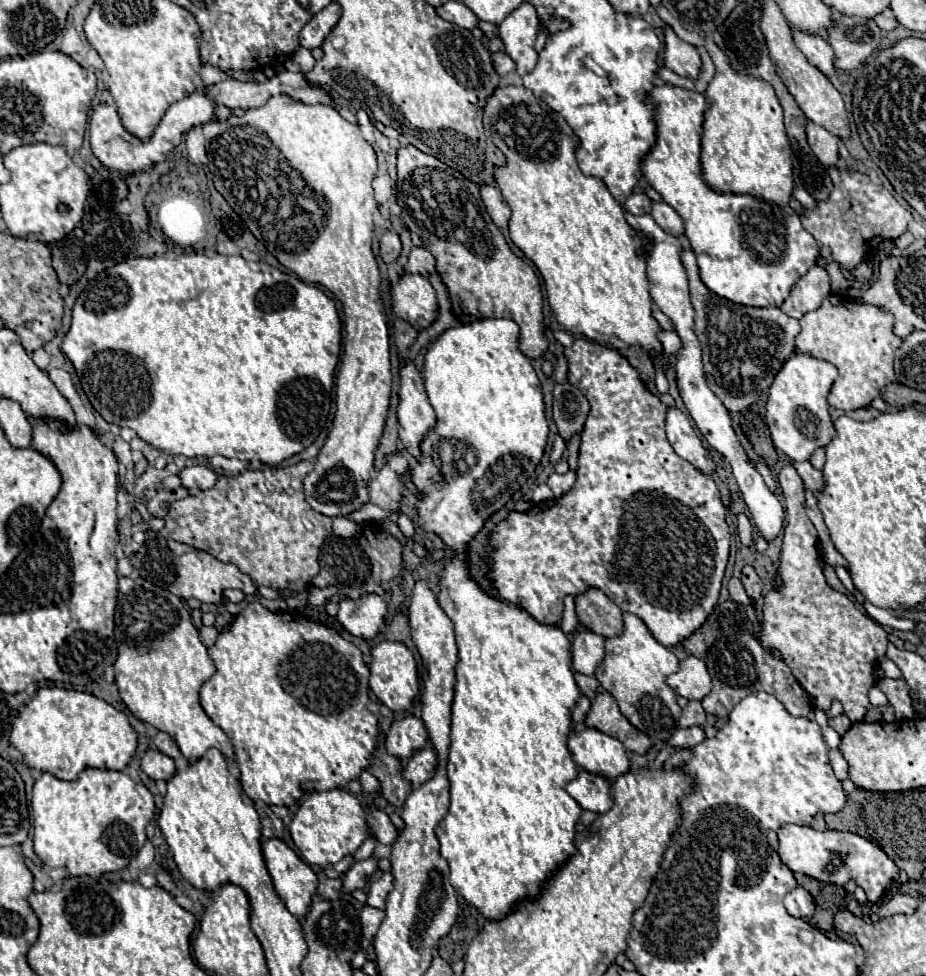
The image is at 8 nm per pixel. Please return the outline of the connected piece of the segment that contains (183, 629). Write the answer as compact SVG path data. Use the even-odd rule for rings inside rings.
M120 577L114 619L118 631L118 659L114 663L114 673L120 697L128 709L140 721L170 733L186 759L198 759L198 755L204 755L210 747L218 747L224 755L232 757L234 749L230 739L210 721L198 701L198 691L202 683L212 677L214 663L200 643L198 629L192 625L190 607L180 597L142 577ZM126 623L170 623L170 627L166 627L166 631L142 631L142 635L130 635Z

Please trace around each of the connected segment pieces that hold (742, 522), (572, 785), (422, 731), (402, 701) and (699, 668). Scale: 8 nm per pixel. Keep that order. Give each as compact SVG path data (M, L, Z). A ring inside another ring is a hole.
M738 513L738 537L744 545L752 545L752 523L746 513Z
M586 769L578 771L578 777L566 785L566 791L578 801L582 809L594 811L594 813L606 813L612 807L612 783L596 773L590 773Z
M406 715L402 719L394 719L388 735L386 735L386 751L402 761L410 759L416 751L420 751L428 741L428 731L424 723L414 717Z
M380 641L372 647L370 661L370 689L392 711L406 711L418 695L418 669L412 651L400 641Z
M694 655L686 657L680 663L680 669L670 677L666 677L666 683L668 687L674 689L676 695L682 695L684 699L696 699L696 701L704 699L712 689L710 675L704 661L700 661Z

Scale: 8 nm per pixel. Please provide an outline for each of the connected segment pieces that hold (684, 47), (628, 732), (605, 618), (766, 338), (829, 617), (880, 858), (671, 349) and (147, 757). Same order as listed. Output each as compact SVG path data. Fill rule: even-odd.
M662 25L660 29L664 33L664 65L678 75L698 79L702 63L696 47L682 41L668 25Z
M606 691L598 693L592 701L592 709L586 715L586 725L598 731L606 731L606 735L614 735L624 743L626 749L638 755L646 755L652 749L652 743L646 733L638 731L618 709L614 697Z
M588 587L576 599L576 615L582 625L602 637L614 637L622 631L622 609L612 603L598 587Z
M682 251L682 265L690 279L690 297L696 309L694 331L702 345L708 387L728 411L744 411L770 387L782 363L794 353L794 337L800 331L800 323L778 307L744 307L714 295L698 277L698 265L692 251Z
M784 465L778 475L778 485L786 499L786 525L784 525L784 543L782 543L782 565L780 565L780 583L772 587L764 597L764 619L760 631L760 643L764 649L776 649L784 663L790 667L798 683L808 691L816 709L828 711L832 701L840 701L844 705L846 717L856 723L866 715L870 701L868 691L876 683L874 663L880 661L886 653L888 633L874 619L856 609L856 605L842 593L828 587L822 573L822 557L816 547L818 535L812 521L806 517L804 509L804 485L800 475L792 465Z
M782 825L778 829L778 843L778 855L792 873L802 873L836 885L846 885L850 873L850 879L866 891L870 903L876 903L888 883L898 877L898 867L880 847L874 847L868 839L848 831L816 831L812 827Z
M660 331L658 341L660 341L660 345L664 350L662 353L666 355L676 355L678 349L680 349L680 339L678 339L678 335L674 331Z
M148 749L146 753L144 753L144 757L142 757L142 761L140 761L140 767L142 767L142 771L150 777L150 779L162 779L162 781L166 781L166 779L170 779L170 775L174 775L174 761L168 757L168 755L164 755L162 751L158 751L158 749Z

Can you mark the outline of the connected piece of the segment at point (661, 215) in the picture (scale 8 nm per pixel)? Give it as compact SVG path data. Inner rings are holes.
M654 201L650 215L652 215L652 219L654 219L666 233L670 233L670 235L674 235L674 237L678 237L678 235L684 233L684 223L682 223L680 215L678 215L668 203L664 203L664 201L656 203L656 201Z

